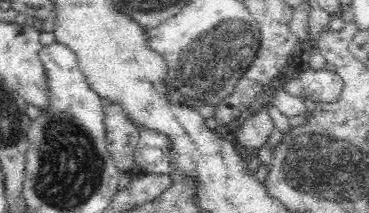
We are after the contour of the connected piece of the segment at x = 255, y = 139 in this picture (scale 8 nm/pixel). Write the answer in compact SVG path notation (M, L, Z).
M264 108L248 117L247 121L235 130L234 141L237 142L238 149L254 156L258 150L266 146L268 136L274 128L272 119Z

